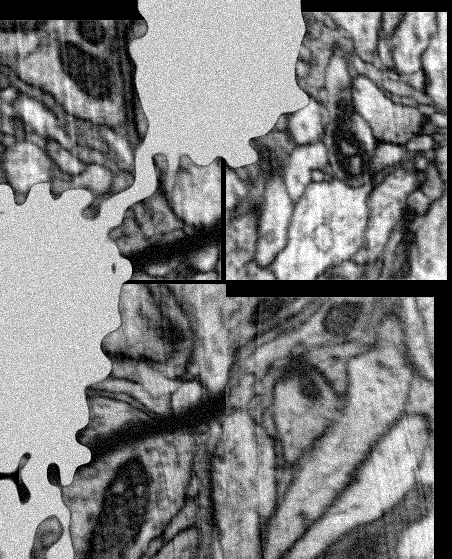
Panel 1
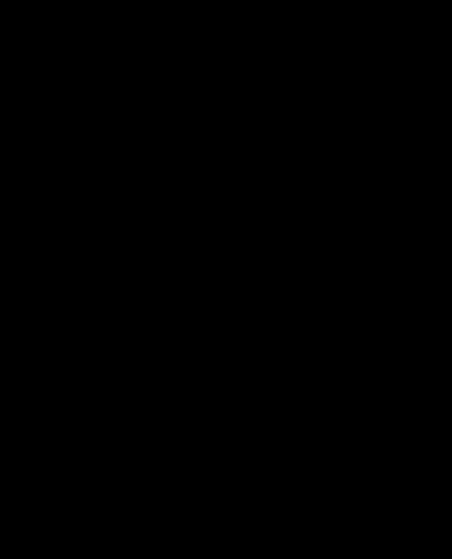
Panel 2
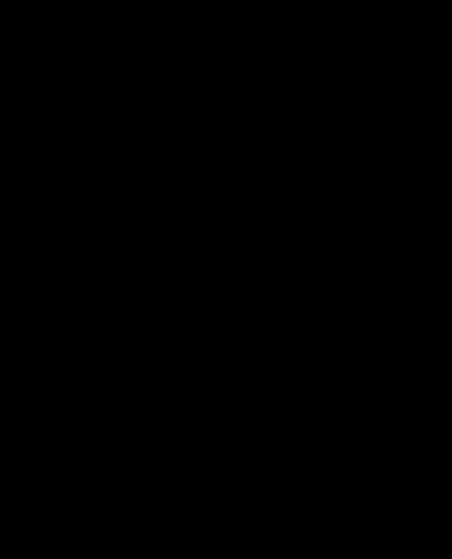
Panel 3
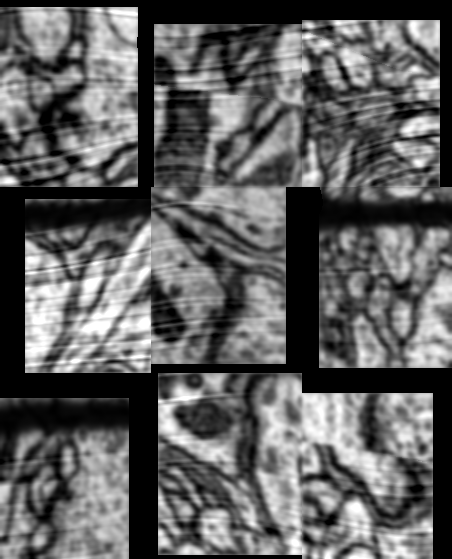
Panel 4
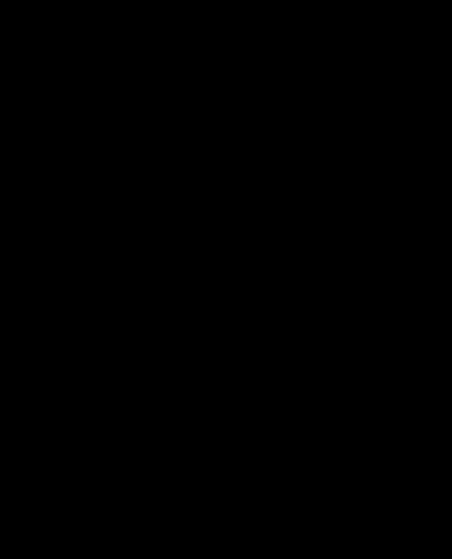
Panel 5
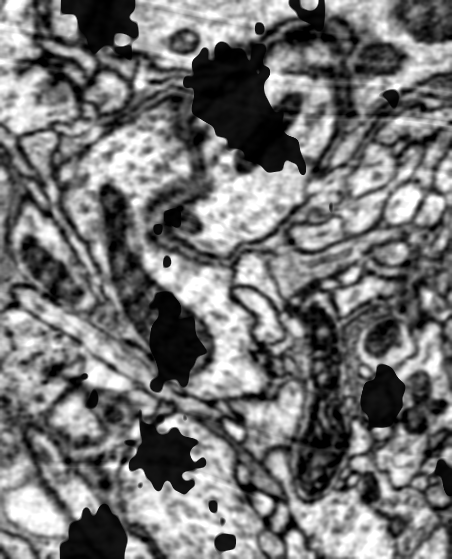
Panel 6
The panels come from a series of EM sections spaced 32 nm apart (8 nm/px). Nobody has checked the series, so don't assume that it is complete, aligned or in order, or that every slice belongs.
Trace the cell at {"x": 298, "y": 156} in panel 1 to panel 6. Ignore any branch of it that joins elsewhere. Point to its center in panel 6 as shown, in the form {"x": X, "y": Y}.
{"x": 419, "y": 520}

